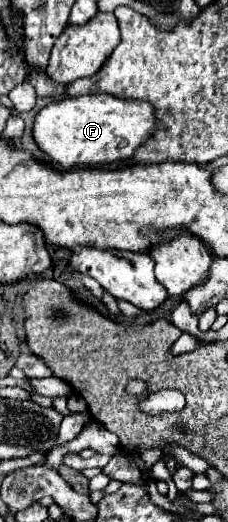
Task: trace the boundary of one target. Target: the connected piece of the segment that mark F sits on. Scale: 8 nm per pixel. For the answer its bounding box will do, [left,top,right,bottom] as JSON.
[33,95,155,169]

